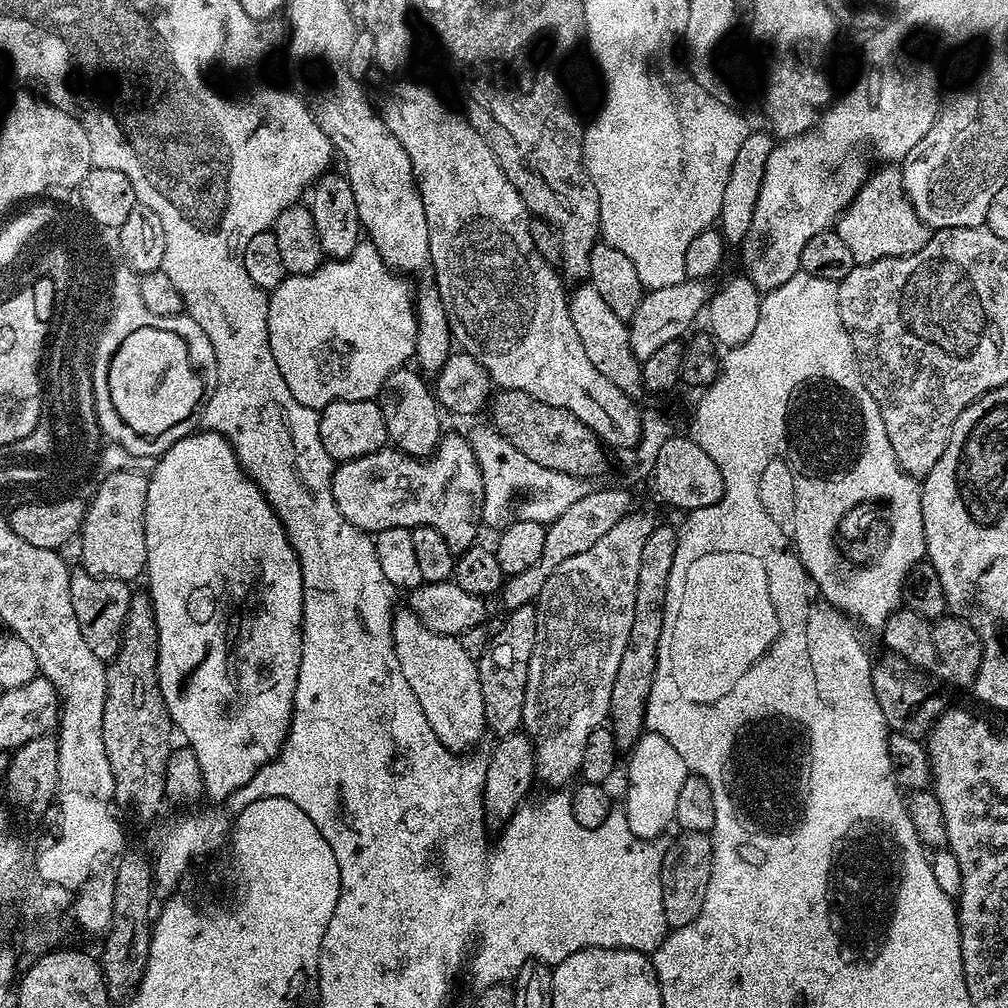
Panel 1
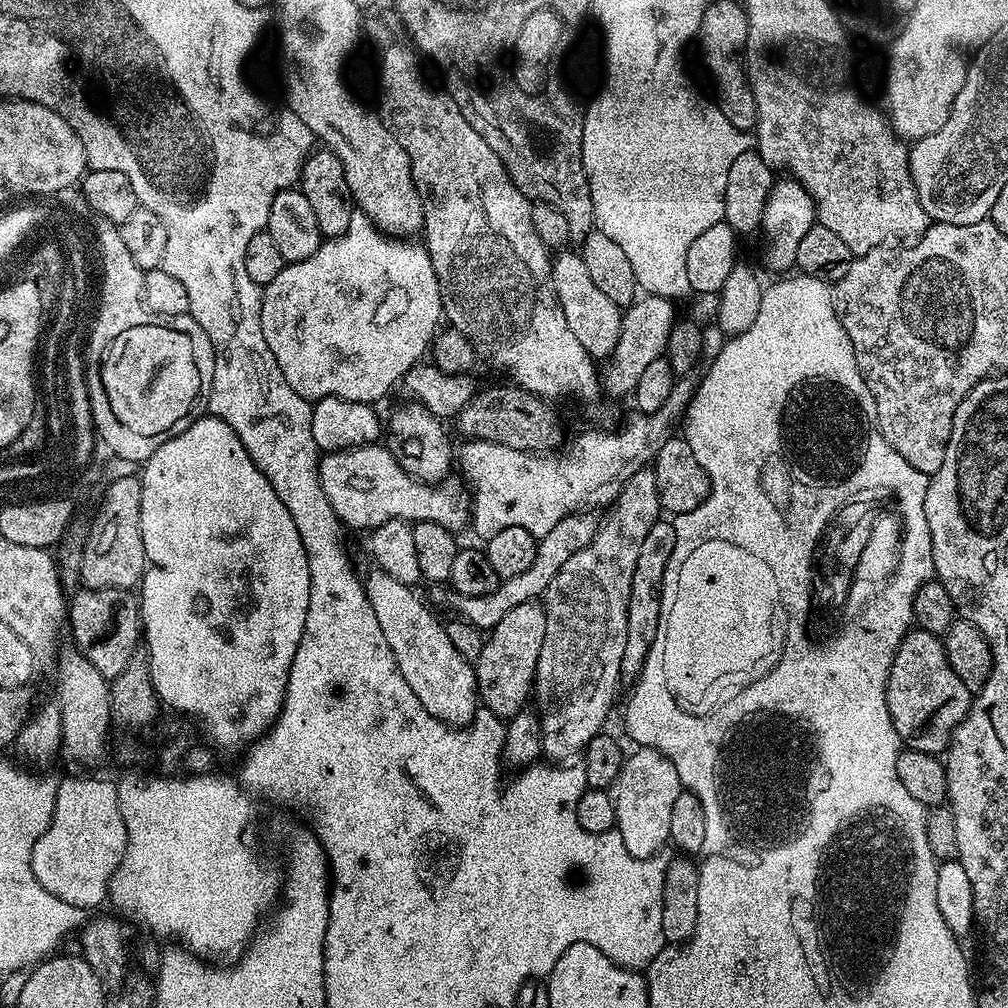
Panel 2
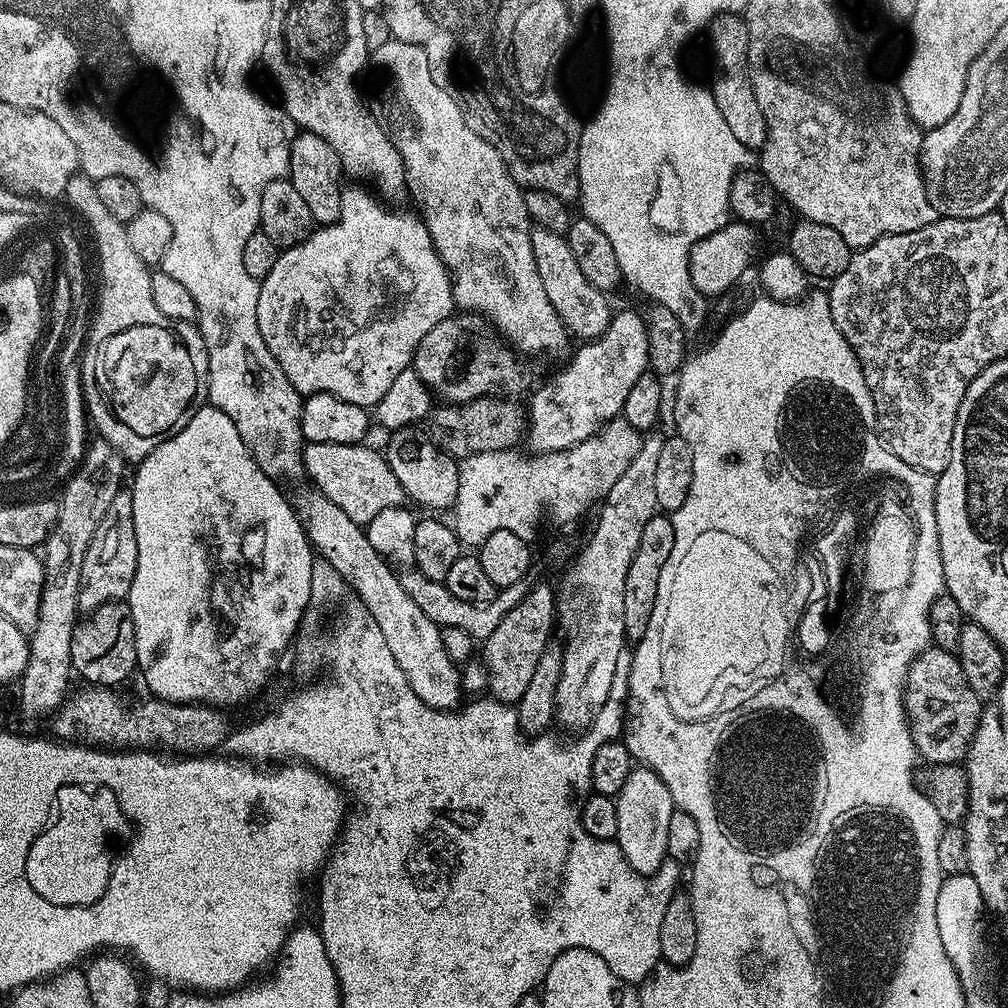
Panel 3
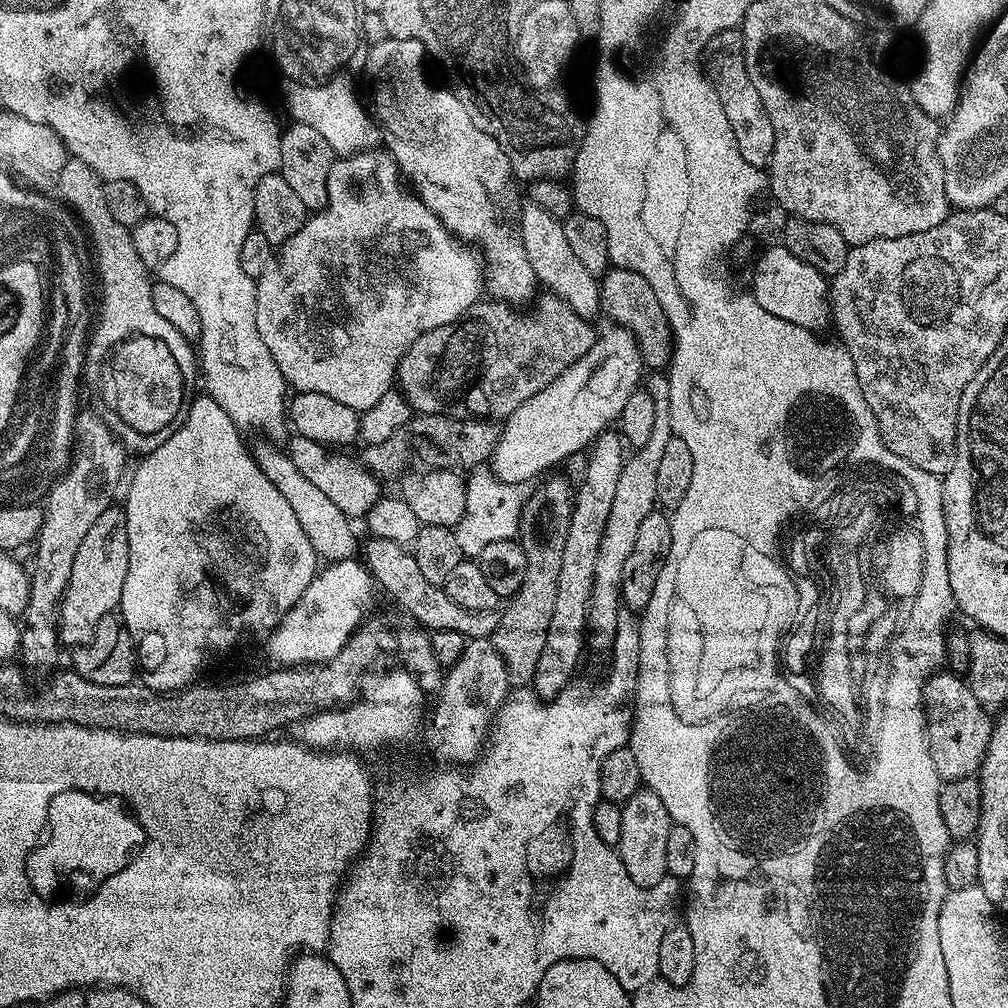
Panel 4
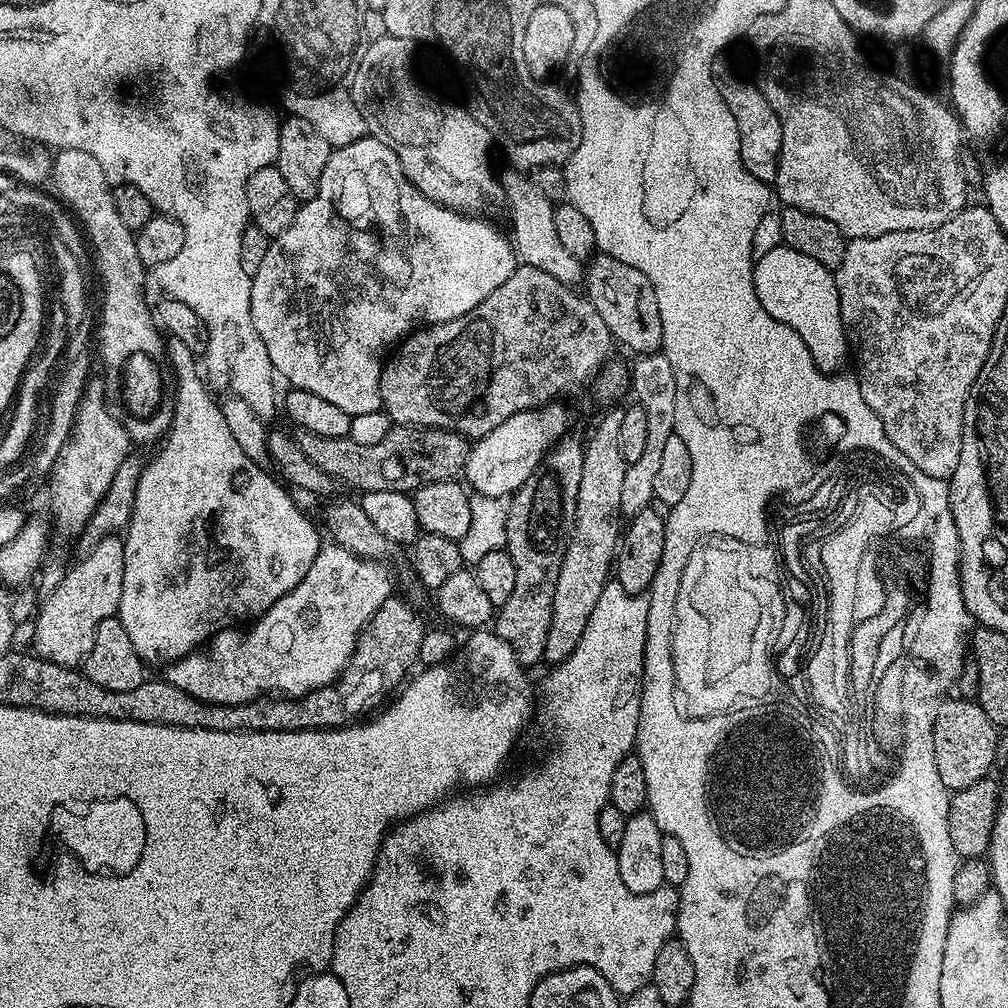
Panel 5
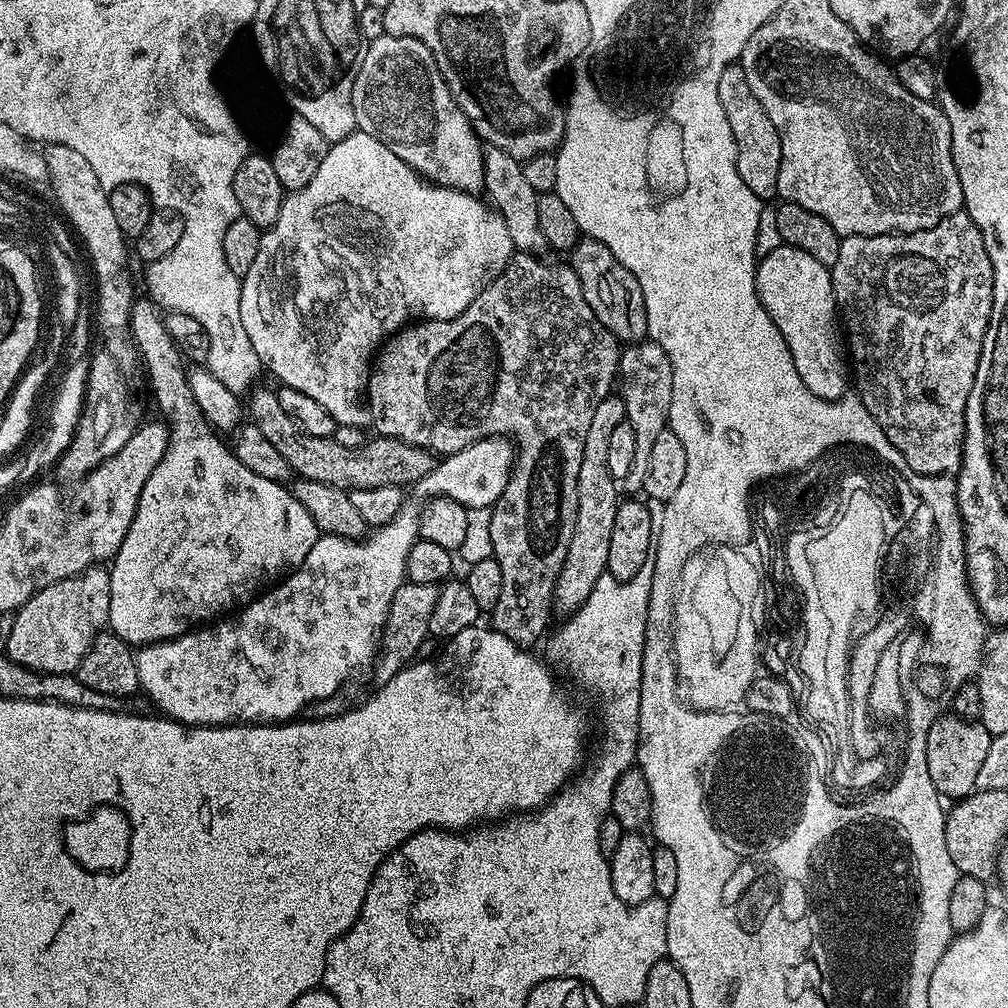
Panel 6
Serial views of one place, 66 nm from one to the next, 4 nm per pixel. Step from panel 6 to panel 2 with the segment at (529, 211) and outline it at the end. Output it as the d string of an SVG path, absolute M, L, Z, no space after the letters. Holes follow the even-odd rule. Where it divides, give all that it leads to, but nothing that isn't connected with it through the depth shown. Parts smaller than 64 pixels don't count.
M574 250L568 251L559 251L552 260L551 280L556 297L559 305L562 306L566 322L569 323L569 329L573 331L574 338L581 343L588 356L594 360L607 359L611 357L618 338L622 315L621 305L610 302L610 298L606 298L606 294L594 285L579 253Z

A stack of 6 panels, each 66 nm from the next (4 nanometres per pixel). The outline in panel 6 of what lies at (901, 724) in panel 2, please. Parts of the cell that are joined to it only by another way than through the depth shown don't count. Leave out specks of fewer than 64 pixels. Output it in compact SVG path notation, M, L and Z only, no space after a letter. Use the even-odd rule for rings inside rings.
M955 714L941 715L928 730L928 769L934 782L934 786L940 792L941 797L959 798L968 796L976 788L978 770L982 770L982 764L986 762L986 754L992 745L992 733L984 729L983 723L969 722Z

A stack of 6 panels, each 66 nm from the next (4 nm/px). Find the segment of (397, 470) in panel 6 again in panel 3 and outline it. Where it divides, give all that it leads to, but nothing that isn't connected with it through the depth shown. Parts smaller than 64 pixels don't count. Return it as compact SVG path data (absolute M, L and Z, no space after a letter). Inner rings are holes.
M486 396L461 403L459 407L437 407L426 420L427 435L441 452L446 452L453 458L482 454L486 451L515 449L515 444L519 440L521 443L526 436L526 412L516 403L512 398Z

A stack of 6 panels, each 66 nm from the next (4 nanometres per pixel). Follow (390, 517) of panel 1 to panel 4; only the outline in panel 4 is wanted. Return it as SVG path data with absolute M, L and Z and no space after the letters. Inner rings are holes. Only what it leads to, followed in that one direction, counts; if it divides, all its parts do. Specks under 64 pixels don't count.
M295 434L289 435L287 440L286 453L293 460L299 473L307 481L311 481L314 486L318 486L349 518L367 517L369 510L380 501L381 481L376 473L365 468L359 459L351 460L350 457L340 453L343 451L333 450L331 447L314 442L310 438L302 438Z

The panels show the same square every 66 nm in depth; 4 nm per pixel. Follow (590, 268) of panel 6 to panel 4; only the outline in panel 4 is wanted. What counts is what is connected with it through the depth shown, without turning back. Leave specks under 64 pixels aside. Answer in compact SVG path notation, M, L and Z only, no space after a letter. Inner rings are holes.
M609 267L598 280L600 306L613 325L628 328L638 342L643 367L648 370L664 370L672 362L672 327L656 296L650 290L650 282L629 268Z

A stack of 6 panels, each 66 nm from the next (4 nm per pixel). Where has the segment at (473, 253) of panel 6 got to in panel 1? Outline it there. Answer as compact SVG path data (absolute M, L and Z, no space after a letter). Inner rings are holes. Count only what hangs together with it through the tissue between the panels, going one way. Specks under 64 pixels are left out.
M370 242L365 246L354 249L347 260L343 262L329 259L327 262L321 263L320 267L310 274L298 274L295 277L290 274L285 275L280 286L271 289L266 300L267 305L270 307L270 311L266 316L266 323L272 342L274 362L278 362L282 379L290 386L290 394L294 394L294 398L298 398L298 402L302 402L302 406L310 406L319 410L335 400L376 400L386 382L386 378L390 378L390 374L394 369L405 367L415 357L416 335L418 334L416 306L413 300L413 289L411 287L408 289L408 284L404 280L407 279L401 273L389 270L387 262L379 256L378 250Z

